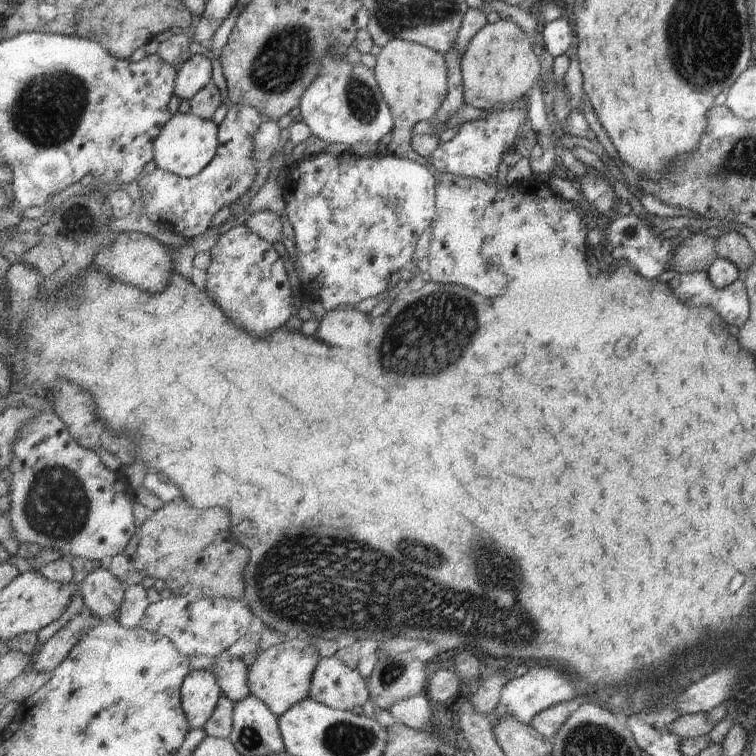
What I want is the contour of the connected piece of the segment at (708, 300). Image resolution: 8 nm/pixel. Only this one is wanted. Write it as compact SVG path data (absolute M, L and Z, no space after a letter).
M695 271L692 273L681 273L667 281L671 292L688 307L693 305L705 305L711 307L719 315L725 324L733 324L738 328L748 317L748 298L741 278L734 280L729 286L722 289L715 288L708 279L706 271Z

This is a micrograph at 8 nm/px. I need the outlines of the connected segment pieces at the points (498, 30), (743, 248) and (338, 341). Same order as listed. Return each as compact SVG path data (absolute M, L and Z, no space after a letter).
M508 20L488 24L473 37L462 58L465 104L493 111L496 107L517 103L539 84L539 74L538 48L522 27Z
M729 231L714 238L714 251L717 257L731 261L739 276L754 262L754 252L743 235Z
M339 308L328 311L319 322L315 338L321 342L329 342L331 346L353 348L369 338L371 318L367 313L353 308Z

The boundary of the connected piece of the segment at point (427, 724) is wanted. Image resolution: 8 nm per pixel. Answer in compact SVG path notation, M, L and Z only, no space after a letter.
M425 693L394 702L389 712L396 721L407 726L417 730L431 729L437 733L436 729L432 728L433 702Z

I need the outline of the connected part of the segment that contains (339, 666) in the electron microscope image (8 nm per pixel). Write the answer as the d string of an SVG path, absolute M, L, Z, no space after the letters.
M331 656L320 658L312 678L310 696L331 708L350 711L369 702L370 690L358 668L350 668Z

